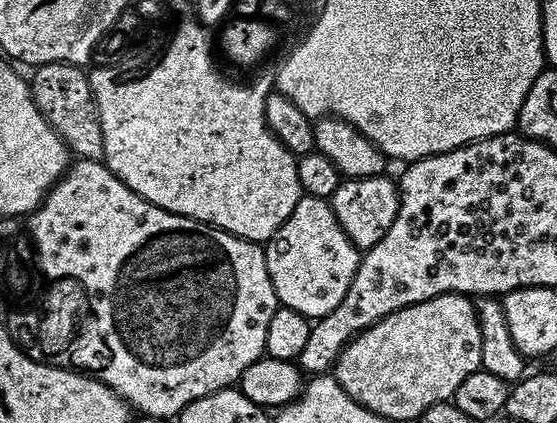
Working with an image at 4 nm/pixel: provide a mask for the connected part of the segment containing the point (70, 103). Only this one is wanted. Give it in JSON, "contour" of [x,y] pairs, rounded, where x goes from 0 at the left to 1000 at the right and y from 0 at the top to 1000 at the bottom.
{"contour":[[[102,144],[70,154],[59,165],[59,173],[61,184],[56,180],[50,191],[54,222],[72,272],[79,272],[83,288],[97,303],[97,317],[135,374],[149,381],[183,381],[187,374],[187,310],[180,310],[176,246],[169,241],[169,217],[162,203],[160,184],[154,182],[153,161],[145,154],[124,154],[113,144]]]}

